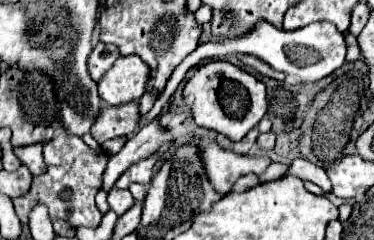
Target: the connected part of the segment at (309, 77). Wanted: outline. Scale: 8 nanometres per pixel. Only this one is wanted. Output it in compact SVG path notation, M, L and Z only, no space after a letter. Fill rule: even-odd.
M256 22L256 28L248 30L248 34L240 34L240 37L226 39L223 43L208 42L200 44L196 50L190 53L173 71L168 80L163 93L158 100L154 102L156 106L142 118L142 120L152 120L156 118L164 104L174 94L178 85L185 79L187 72L198 65L205 59L218 59L222 56L235 54L252 54L262 58L264 62L268 62L274 70L280 70L284 74L292 74L296 78L300 78L304 84L308 82L316 82L328 74L332 74L336 68L340 68L344 64L346 58L346 44L344 44L344 34L336 30L336 26L332 26L330 22L316 22L316 24L308 24L300 30L284 30L284 28L276 28L270 22Z

